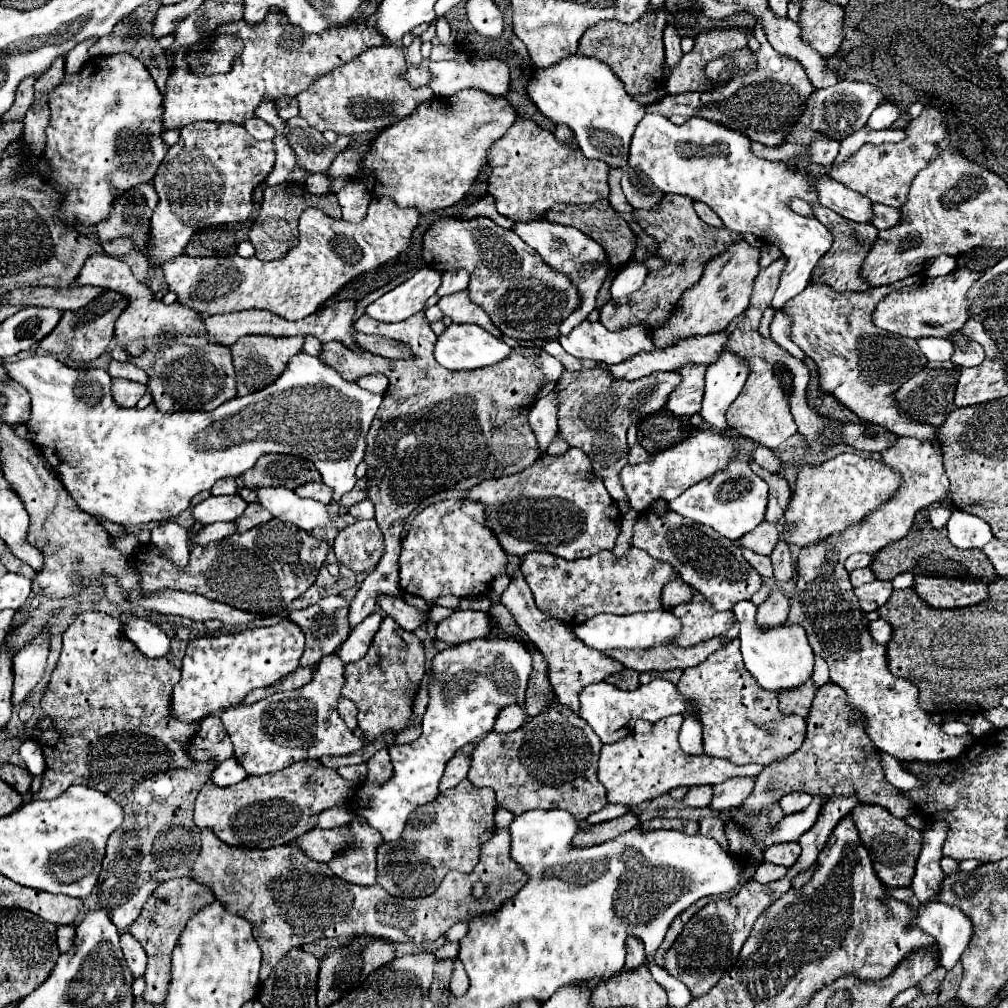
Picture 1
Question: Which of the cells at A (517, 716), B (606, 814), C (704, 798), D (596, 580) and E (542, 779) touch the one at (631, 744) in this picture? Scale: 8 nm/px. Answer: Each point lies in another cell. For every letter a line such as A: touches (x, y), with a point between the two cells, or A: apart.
A: apart
B: touches (620, 803)
C: touches (699, 785)
D: apart
E: touches (597, 774)

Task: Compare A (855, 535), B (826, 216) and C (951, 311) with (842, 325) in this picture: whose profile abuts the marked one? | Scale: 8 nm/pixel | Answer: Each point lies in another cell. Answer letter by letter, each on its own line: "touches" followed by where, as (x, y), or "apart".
A: touches (917, 438)
B: touches (839, 290)
C: touches (878, 303)

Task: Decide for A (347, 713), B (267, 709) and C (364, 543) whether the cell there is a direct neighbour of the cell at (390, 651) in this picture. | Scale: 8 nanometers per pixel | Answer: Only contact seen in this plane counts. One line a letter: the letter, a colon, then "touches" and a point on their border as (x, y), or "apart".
A: touches (354, 706)
B: touches (344, 680)
C: apart

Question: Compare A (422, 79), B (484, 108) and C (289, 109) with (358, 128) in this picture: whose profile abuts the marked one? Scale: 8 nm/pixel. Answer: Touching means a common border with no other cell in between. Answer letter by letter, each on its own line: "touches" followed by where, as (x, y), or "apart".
A: touches (410, 84)
B: touches (406, 115)
C: touches (298, 105)

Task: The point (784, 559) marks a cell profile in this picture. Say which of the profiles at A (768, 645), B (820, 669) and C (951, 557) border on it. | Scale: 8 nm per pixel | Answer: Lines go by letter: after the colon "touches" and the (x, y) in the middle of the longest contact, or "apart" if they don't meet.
A: apart
B: apart
C: apart

